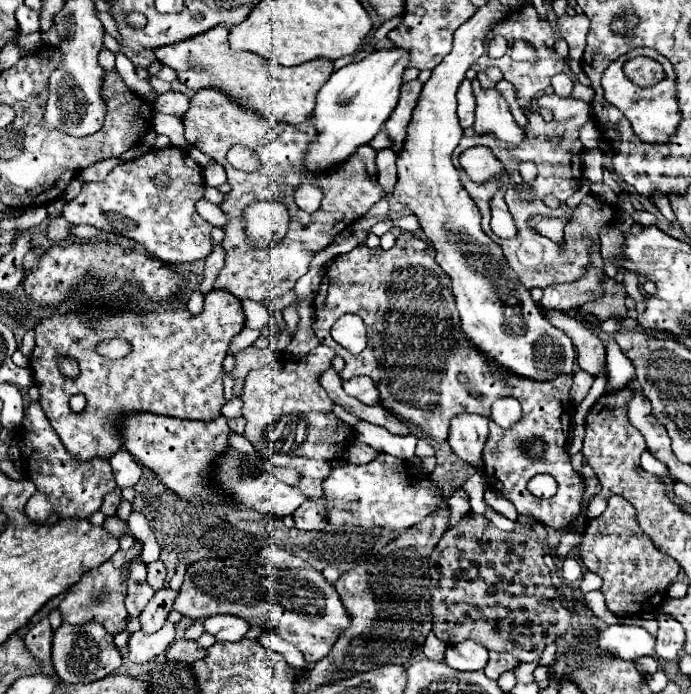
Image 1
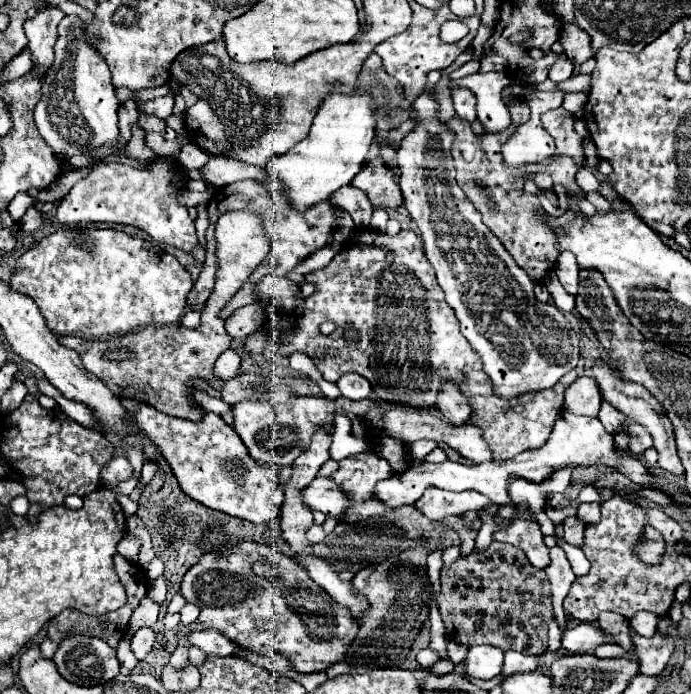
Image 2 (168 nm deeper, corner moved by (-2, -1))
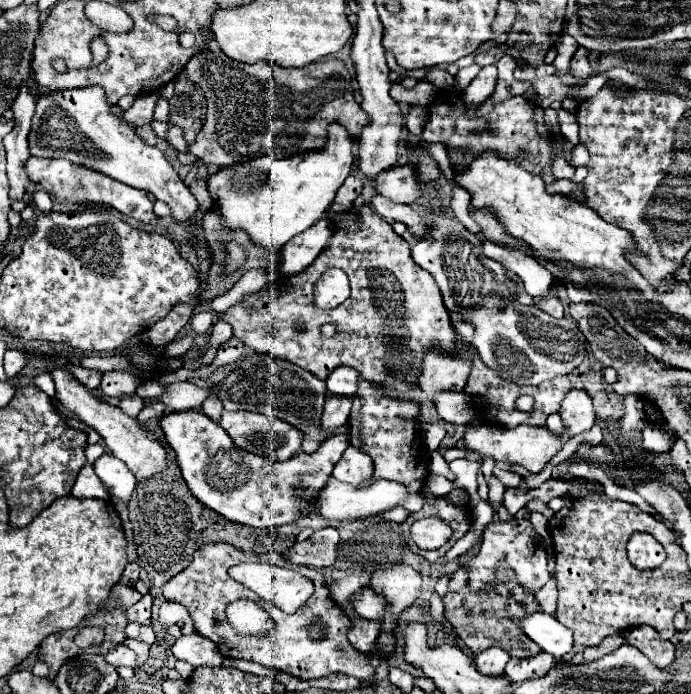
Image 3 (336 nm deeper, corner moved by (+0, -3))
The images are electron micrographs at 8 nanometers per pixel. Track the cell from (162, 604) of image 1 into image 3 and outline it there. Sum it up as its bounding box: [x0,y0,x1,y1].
[104,644,138,666]

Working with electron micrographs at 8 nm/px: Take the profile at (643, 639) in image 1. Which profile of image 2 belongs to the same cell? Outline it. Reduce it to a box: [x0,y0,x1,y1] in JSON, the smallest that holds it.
[562,624,606,652]

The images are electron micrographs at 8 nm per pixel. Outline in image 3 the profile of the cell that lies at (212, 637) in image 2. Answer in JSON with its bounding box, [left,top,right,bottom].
[172,632,224,668]

